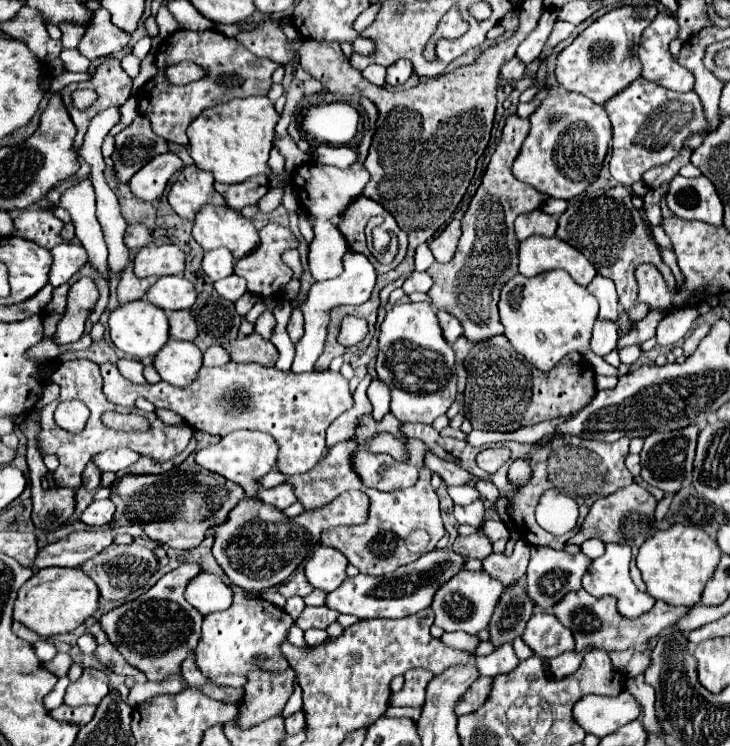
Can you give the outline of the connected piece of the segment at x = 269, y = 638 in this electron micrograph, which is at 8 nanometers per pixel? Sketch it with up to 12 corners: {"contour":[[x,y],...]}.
{"contour":[[234,602],[204,618],[204,676],[284,672],[290,614]]}

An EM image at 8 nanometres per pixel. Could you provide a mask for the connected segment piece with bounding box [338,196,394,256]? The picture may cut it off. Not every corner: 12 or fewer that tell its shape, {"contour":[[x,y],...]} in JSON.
{"contour":[[358,196],[340,216],[350,250],[372,254],[364,228],[372,216],[394,218],[378,202]]}

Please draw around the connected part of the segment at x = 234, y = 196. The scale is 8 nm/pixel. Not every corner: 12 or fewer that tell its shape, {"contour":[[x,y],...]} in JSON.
{"contour":[[264,174],[240,184],[216,182],[228,206],[242,210],[270,190]]}

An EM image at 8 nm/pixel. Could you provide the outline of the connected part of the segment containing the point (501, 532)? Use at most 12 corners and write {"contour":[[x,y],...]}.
{"contour":[[486,520],[482,532],[490,542],[510,538],[500,520]]}

